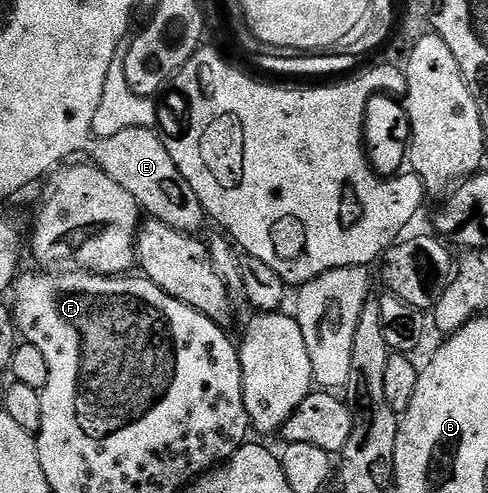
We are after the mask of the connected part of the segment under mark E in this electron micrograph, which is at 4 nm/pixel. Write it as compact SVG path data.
M117 129L101 137L91 146L92 157L97 169L106 171L118 187L126 187L130 195L139 203L141 210L151 220L161 221L183 233L195 234L206 222L204 208L200 205L198 195L194 195L194 187L182 179L182 171L170 159L170 151L166 151L164 138L156 129Z

